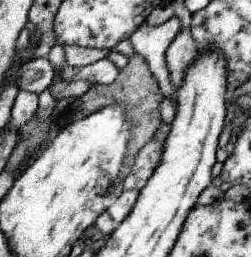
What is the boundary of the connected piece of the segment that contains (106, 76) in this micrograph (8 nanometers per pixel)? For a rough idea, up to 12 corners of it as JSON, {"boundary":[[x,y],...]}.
{"boundary":[[107,58],[77,68],[64,65],[62,80],[105,86],[119,69]]}

